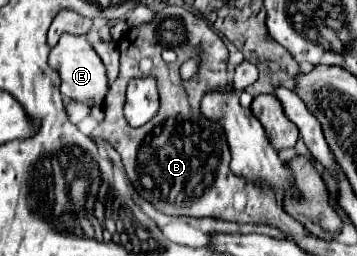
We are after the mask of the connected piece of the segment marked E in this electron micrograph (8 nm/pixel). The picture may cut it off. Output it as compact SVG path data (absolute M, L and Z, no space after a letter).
M64 33L58 41L58 45L50 51L50 59L48 65L58 71L60 75L60 93L64 97L72 97L80 103L102 103L106 93L108 93L108 77L106 77L106 69L100 61L100 57L96 55L96 51L90 47L90 43L86 41L86 37L76 37L70 33Z

